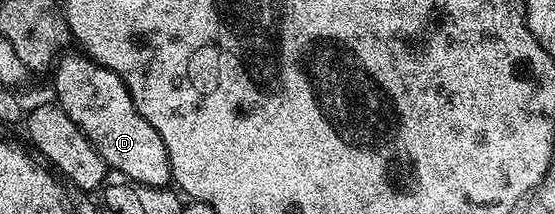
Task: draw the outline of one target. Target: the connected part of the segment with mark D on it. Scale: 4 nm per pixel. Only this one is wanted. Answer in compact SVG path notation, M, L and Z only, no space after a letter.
M62 53L52 71L52 93L56 105L61 107L71 120L91 140L91 144L103 156L106 167L110 171L122 170L128 181L142 186L161 188L170 181L169 153L161 145L159 132L139 116L123 80L106 66L101 66L84 53Z

